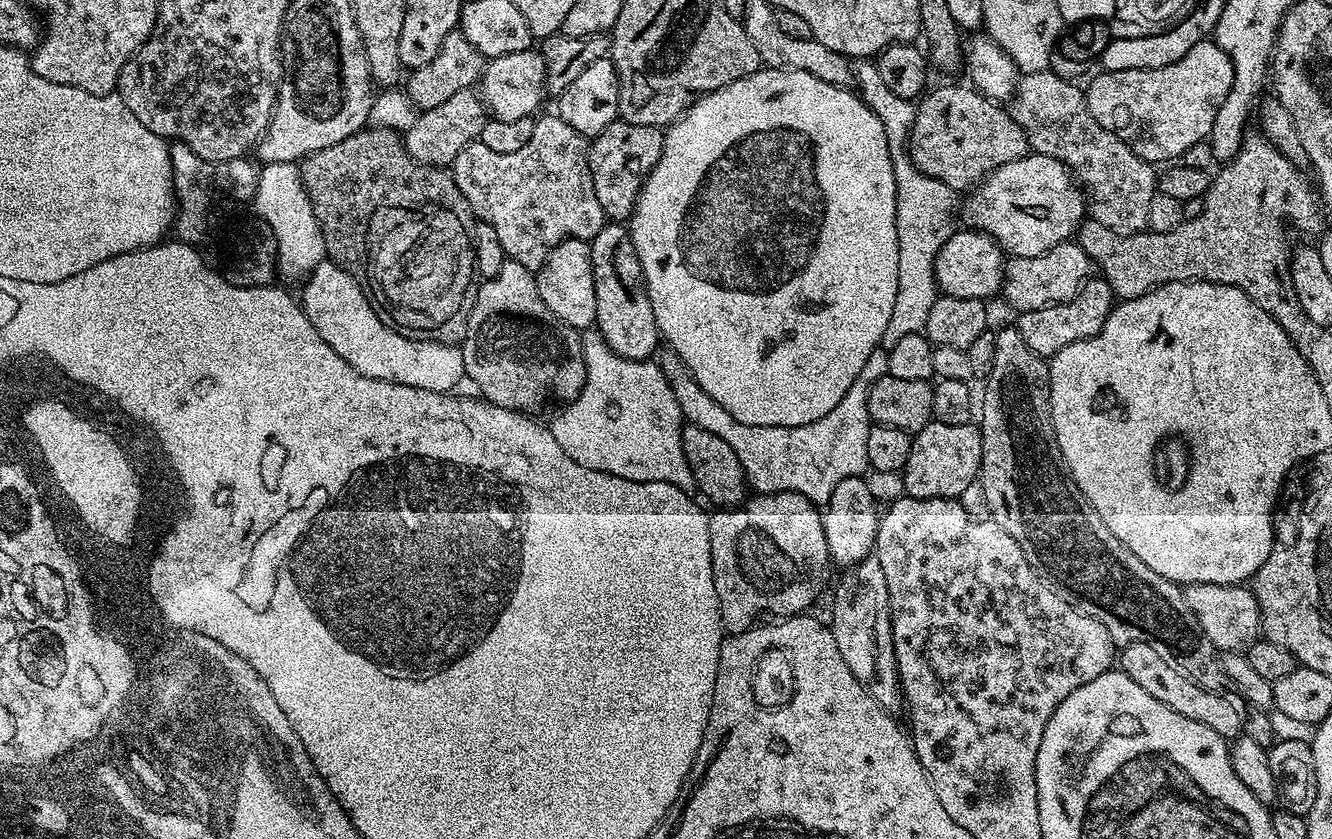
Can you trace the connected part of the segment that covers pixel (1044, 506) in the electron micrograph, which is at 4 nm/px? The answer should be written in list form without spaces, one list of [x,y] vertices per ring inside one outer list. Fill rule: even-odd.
[[[1014,326],[996,332],[994,366],[985,384],[988,385],[984,388],[984,409],[978,412],[982,438],[978,483],[986,498],[987,515],[995,524],[1002,526],[1002,530],[1006,530],[1018,546],[1022,546],[1024,557],[1039,569],[1063,600],[1106,626],[1113,645],[1146,642],[1146,646],[1154,646],[1155,652],[1171,668],[1178,670],[1178,674],[1186,674],[1190,682],[1211,692],[1231,693],[1234,685],[1220,664],[1221,653],[1212,645],[1210,638],[1204,636],[1202,626],[1198,626],[1198,618],[1190,606],[1186,606],[1181,585],[1162,578],[1162,574],[1154,574],[1154,570],[1150,570],[1150,566],[1146,566],[1134,550],[1122,546],[1122,542],[1110,534],[1110,526],[1098,518],[1094,506],[1090,506],[1069,476],[1058,450],[1048,405],[1048,364],[1045,357],[1034,354],[1034,350],[1022,342],[1022,334]]]

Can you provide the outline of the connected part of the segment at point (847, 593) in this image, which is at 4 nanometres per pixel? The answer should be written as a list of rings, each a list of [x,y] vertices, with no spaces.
[[[869,554],[855,565],[844,576],[844,585],[836,592],[836,601],[832,604],[832,637],[838,642],[838,654],[842,654],[842,662],[850,666],[850,674],[862,682],[862,686],[872,695],[889,714],[895,713],[895,708],[902,704],[902,689],[900,687],[900,671],[894,650],[894,634],[892,633],[892,611],[890,610],[890,594],[886,590],[886,574],[882,574],[882,562],[878,562],[875,554]]]

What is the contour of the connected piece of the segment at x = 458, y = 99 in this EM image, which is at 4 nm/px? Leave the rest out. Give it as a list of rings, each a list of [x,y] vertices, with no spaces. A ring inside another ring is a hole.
[[[465,90],[458,94],[453,94],[451,98],[446,98],[442,106],[423,109],[417,115],[416,121],[409,126],[402,136],[402,143],[412,160],[419,164],[432,164],[435,168],[442,168],[451,165],[452,159],[461,152],[463,148],[472,140],[477,139],[486,119],[486,109],[480,103],[480,97],[475,91]]]

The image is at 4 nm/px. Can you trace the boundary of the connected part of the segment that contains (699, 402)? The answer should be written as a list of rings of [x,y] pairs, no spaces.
[[[667,346],[661,347],[659,351],[655,353],[654,360],[655,363],[659,364],[660,369],[662,370],[662,374],[666,378],[668,385],[672,390],[674,390],[674,398],[680,407],[681,417],[683,417],[683,419],[687,421],[691,427],[706,430],[710,434],[714,434],[720,438],[722,442],[726,442],[726,446],[730,446],[730,450],[732,450],[738,458],[738,462],[744,471],[745,477],[747,477],[747,479],[750,481],[751,487],[752,484],[754,487],[756,487],[755,491],[757,493],[763,494],[765,492],[797,492],[806,498],[810,498],[813,504],[817,506],[824,506],[827,505],[830,494],[834,494],[834,486],[838,486],[838,482],[842,482],[846,478],[854,478],[855,476],[863,477],[865,473],[869,471],[868,455],[866,454],[866,438],[870,438],[870,430],[872,429],[873,423],[870,417],[868,417],[868,390],[874,380],[888,375],[887,351],[877,350],[870,354],[870,358],[866,358],[866,366],[862,366],[862,370],[854,378],[854,382],[850,388],[846,390],[846,394],[842,394],[842,400],[838,402],[836,406],[834,406],[834,410],[830,410],[830,414],[826,414],[826,418],[818,418],[818,422],[810,422],[806,426],[794,426],[793,428],[787,428],[786,426],[750,426],[749,424],[738,422],[726,410],[722,410],[722,406],[718,406],[714,402],[714,398],[710,398],[710,394],[706,394],[706,390],[702,390],[702,386],[698,386],[698,382],[690,374],[690,370],[684,366],[682,358],[678,358],[678,354],[672,348]]]

